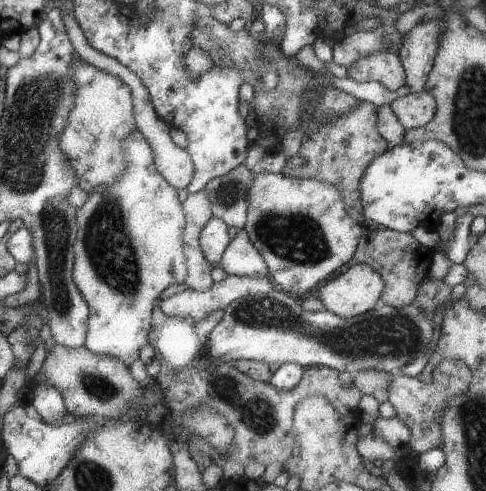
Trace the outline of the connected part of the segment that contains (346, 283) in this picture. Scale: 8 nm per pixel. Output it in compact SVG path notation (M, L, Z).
M352 263L337 278L323 284L318 300L332 314L355 317L373 309L385 289L382 276L369 266Z

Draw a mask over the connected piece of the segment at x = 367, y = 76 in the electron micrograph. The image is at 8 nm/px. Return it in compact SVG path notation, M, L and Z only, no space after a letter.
M385 51L369 54L353 62L347 70L347 78L359 83L379 82L383 88L395 91L406 85L406 72L396 53Z

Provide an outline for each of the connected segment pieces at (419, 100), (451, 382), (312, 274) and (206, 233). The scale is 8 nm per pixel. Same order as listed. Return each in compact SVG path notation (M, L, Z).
M423 89L395 98L388 106L405 131L427 125L437 113L434 96Z
M443 358L439 366L435 366L435 378L421 383L416 377L404 375L392 376L387 401L395 408L396 418L409 426L409 442L407 446L415 455L431 448L438 448L442 435L438 426L442 423L443 406L457 394L462 394L470 386L470 371L463 360Z
M280 173L255 174L249 196L247 196L247 216L244 230L249 241L261 254L268 268L271 280L280 286L283 293L296 299L305 297L305 292L311 290L319 280L325 280L337 268L345 266L361 241L361 228L349 216L345 200L338 188L314 179L286 177Z
M212 217L201 230L198 246L209 266L220 264L220 259L229 243L228 227L219 218Z

